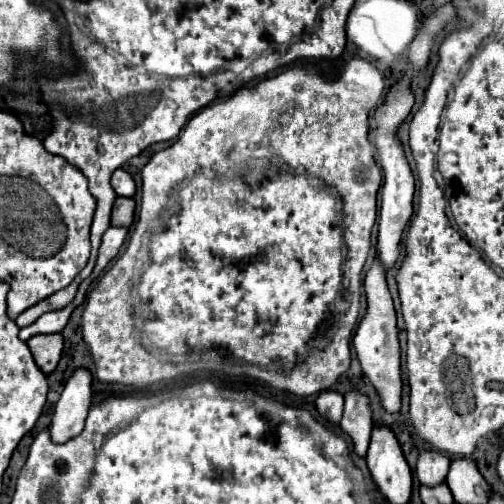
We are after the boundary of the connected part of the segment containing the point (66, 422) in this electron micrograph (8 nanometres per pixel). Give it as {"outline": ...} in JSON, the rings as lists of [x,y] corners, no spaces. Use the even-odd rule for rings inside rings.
{"outline":[[[79,367],[69,377],[61,393],[61,399],[55,405],[55,415],[51,421],[51,439],[55,443],[65,443],[73,435],[79,435],[83,431],[91,399],[93,399],[91,371]]]}

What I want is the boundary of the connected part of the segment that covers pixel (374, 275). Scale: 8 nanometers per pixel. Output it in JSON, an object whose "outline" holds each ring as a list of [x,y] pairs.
{"outline":[[[375,257],[371,269],[365,275],[365,295],[367,295],[367,311],[357,327],[357,333],[353,337],[353,345],[357,351],[357,357],[361,361],[363,371],[367,373],[369,381],[381,395],[381,403],[389,413],[395,413],[401,409],[401,397],[403,397],[403,377],[401,377],[401,345],[399,345],[399,331],[397,331],[397,315],[393,309],[393,299],[387,291],[385,281],[385,269],[381,267],[381,261]]]}

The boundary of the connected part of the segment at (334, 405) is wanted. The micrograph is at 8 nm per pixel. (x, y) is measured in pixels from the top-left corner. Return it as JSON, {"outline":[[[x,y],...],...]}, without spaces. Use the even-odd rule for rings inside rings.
{"outline":[[[323,391],[319,393],[317,401],[317,411],[321,413],[321,417],[325,417],[331,423],[339,423],[341,413],[343,413],[343,395],[337,391]]]}

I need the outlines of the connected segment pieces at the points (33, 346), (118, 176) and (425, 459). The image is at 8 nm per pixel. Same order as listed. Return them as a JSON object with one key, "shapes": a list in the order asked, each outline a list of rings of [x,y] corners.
{"shapes":[[[[59,333],[55,335],[35,335],[27,341],[33,359],[37,363],[37,367],[49,375],[55,371],[59,359],[61,359],[61,351],[63,351],[63,337]]],[[[117,169],[117,171],[113,173],[111,185],[113,185],[115,193],[121,195],[121,197],[133,197],[135,191],[137,191],[137,185],[135,185],[133,177],[131,177],[127,171],[123,171],[123,169]]],[[[423,451],[417,459],[417,477],[423,485],[437,485],[445,481],[449,471],[449,457],[439,451]]]]}

